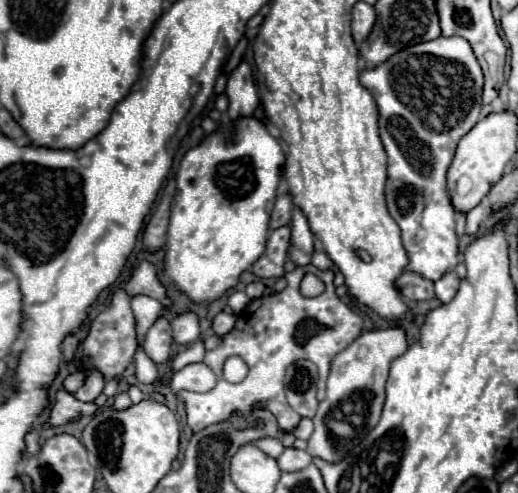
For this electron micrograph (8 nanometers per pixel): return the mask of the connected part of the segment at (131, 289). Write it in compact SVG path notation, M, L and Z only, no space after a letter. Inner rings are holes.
M146 260L138 264L138 268L134 270L132 278L126 282L126 294L130 298L137 294L144 294L144 296L152 296L152 298L160 300L162 304L168 304L166 290L158 282L158 276L156 276L156 268Z

